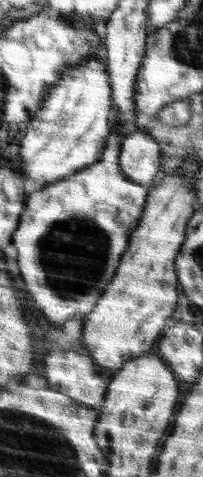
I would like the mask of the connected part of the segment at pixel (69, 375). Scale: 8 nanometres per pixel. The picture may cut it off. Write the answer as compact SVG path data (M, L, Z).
M52 350L44 357L42 373L44 373L42 377L46 377L48 380L50 388L64 392L64 395L69 395L72 399L79 400L80 403L97 409L103 405L104 399L106 399L108 385L110 385L115 372L111 369L106 371L88 355L83 356L74 352L74 350Z

